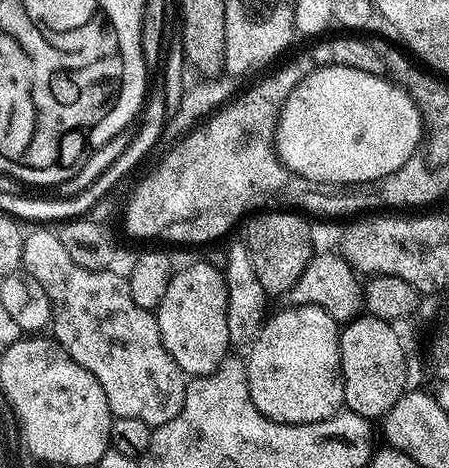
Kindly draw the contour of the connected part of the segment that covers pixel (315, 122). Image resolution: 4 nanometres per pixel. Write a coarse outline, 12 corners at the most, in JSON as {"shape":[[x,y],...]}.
{"shape":[[318,67],[277,124],[316,183],[374,183],[417,154],[400,83]]}

